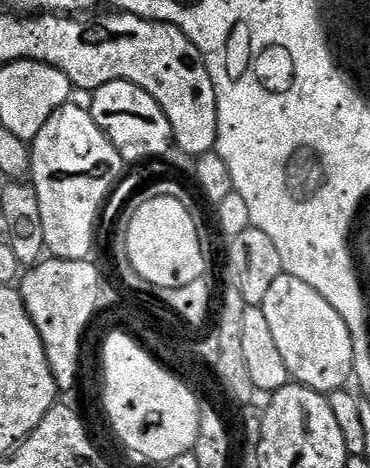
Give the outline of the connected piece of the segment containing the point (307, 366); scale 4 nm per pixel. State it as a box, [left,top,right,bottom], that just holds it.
[261,272,354,395]

